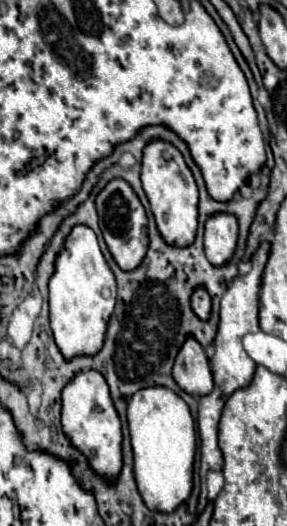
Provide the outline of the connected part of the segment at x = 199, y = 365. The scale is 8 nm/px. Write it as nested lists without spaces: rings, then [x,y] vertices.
[[[187,337],[185,345],[181,347],[173,367],[173,377],[177,385],[193,397],[211,393],[213,389],[211,365],[203,347],[193,337]]]

